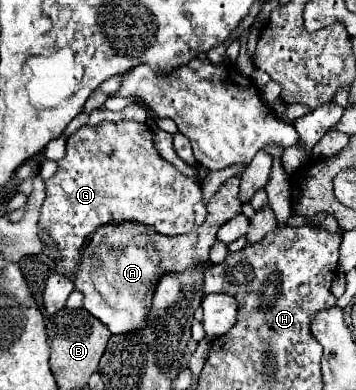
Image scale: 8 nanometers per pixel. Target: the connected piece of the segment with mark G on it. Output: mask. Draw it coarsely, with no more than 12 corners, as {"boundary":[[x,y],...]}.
{"boundary":[[149,125],[67,137],[39,229],[75,275],[101,225],[161,235],[207,217],[201,185],[165,161]]}

